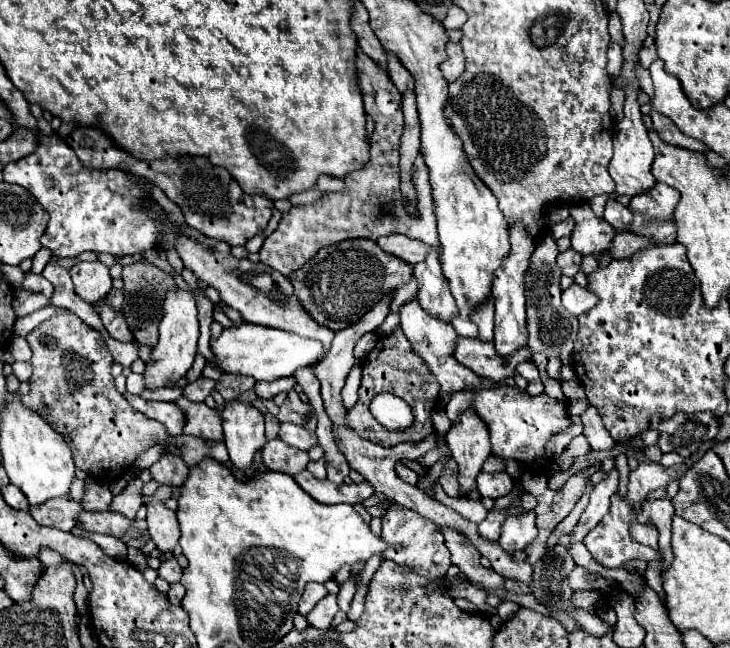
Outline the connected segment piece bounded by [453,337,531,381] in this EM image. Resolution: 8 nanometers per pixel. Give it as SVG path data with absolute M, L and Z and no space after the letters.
M459 337L455 343L455 351L453 357L469 367L475 375L479 377L489 377L495 381L501 381L505 377L513 377L515 375L515 367L525 361L531 355L529 347L523 347L519 351L515 351L513 355L507 357L497 357L493 343L487 341L479 341L479 339L465 339Z

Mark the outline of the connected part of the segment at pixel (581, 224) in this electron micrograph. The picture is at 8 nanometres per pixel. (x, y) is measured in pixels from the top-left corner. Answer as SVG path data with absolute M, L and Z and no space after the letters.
M589 203L573 205L569 211L571 217L575 219L575 229L571 233L573 249L581 255L593 255L597 251L605 251L617 231L605 219L599 219L591 211Z

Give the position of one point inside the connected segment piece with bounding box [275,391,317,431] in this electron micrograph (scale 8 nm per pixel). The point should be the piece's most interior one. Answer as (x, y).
(294, 410)

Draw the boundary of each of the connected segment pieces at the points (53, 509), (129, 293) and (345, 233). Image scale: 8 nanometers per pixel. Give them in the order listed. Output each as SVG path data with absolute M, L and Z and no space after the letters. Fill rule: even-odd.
M69 495L61 497L59 503L57 503L57 499L53 499L53 501L47 501L43 505L29 509L29 513L33 515L33 519L37 523L55 527L61 531L71 531L77 525L77 515L81 515L81 511L83 511L83 507L79 503L75 503Z
M141 259L137 263L131 263L123 269L123 281L125 281L125 319L127 319L127 325L135 337L135 341L139 345L149 345L149 347L155 347L157 343L157 325L161 321L161 313L163 313L163 297L165 297L165 291L169 287L175 285L173 277L169 273L163 273L161 269L157 269L155 265L151 265L149 261Z
M357 49L355 63L357 63L355 67L357 67L357 79L359 79L361 95L365 99L369 115L375 121L375 133L373 133L371 151L369 151L371 157L361 169L349 173L343 179L345 181L343 191L323 193L323 197L317 199L315 203L291 207L283 215L283 219L279 221L279 227L265 239L265 243L259 251L261 263L269 265L271 269L275 269L283 275L289 275L291 271L301 267L307 259L315 257L317 251L325 245L339 243L339 241L345 241L345 239L357 239L357 237L375 241L381 235L405 233L407 237L419 239L419 241L429 245L429 253L427 253L425 261L421 261L413 267L413 277L417 279L417 285L419 285L417 299L419 299L419 303L423 303L425 311L429 311L431 315L435 315L443 321L449 321L451 315L457 313L457 307L455 307L455 299L449 291L447 279L443 277L441 265L439 265L437 219L435 219L435 213L433 213L435 205L433 205L427 165L425 165L421 153L419 153L419 159L415 159L415 175L413 175L413 183L415 183L417 199L419 199L417 215L407 213L407 209L403 207L403 195L399 191L399 183L401 183L401 177L399 177L399 143L401 143L401 133L403 133L401 93L393 85L387 69L379 67L379 63L371 63L371 59L367 59L367 55L363 55L359 49ZM375 99L391 99L389 101L391 109L381 113Z

